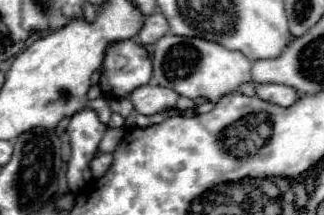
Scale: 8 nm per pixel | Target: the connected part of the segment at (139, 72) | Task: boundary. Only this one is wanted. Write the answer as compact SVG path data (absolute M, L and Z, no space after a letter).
M123 40L111 44L101 66L101 90L109 98L127 98L131 90L145 86L151 78L151 58L147 50L133 42Z

